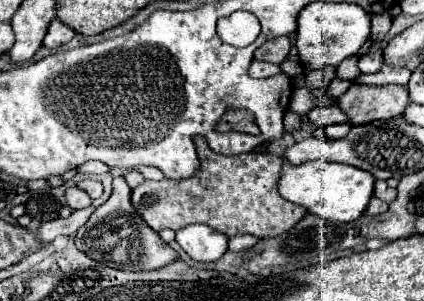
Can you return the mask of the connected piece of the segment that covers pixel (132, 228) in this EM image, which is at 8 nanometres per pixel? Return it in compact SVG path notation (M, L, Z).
M122 176L114 178L110 198L102 206L98 206L88 218L88 222L76 232L76 248L106 266L122 270L140 272L156 270L160 266L170 264L178 258L178 254L170 246L166 248L166 242L162 242L160 236L152 232L152 228L148 228L146 222L142 222L142 218L134 212L130 204L130 192L132 190Z

